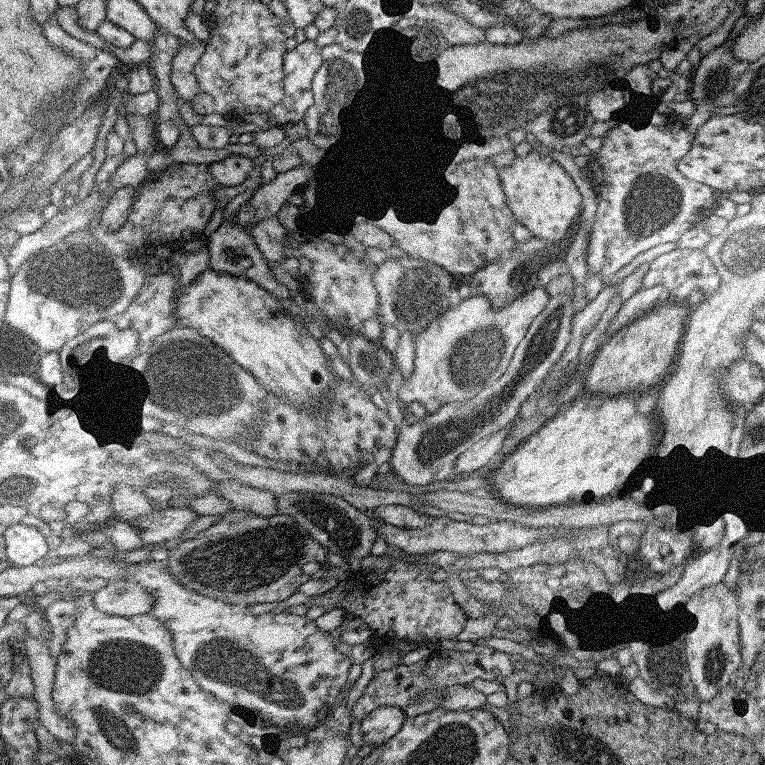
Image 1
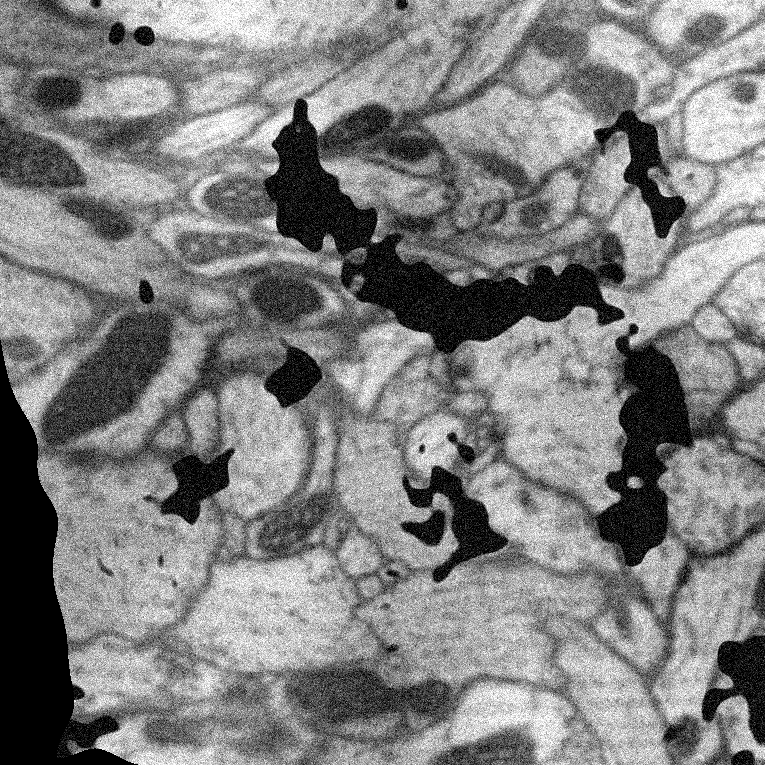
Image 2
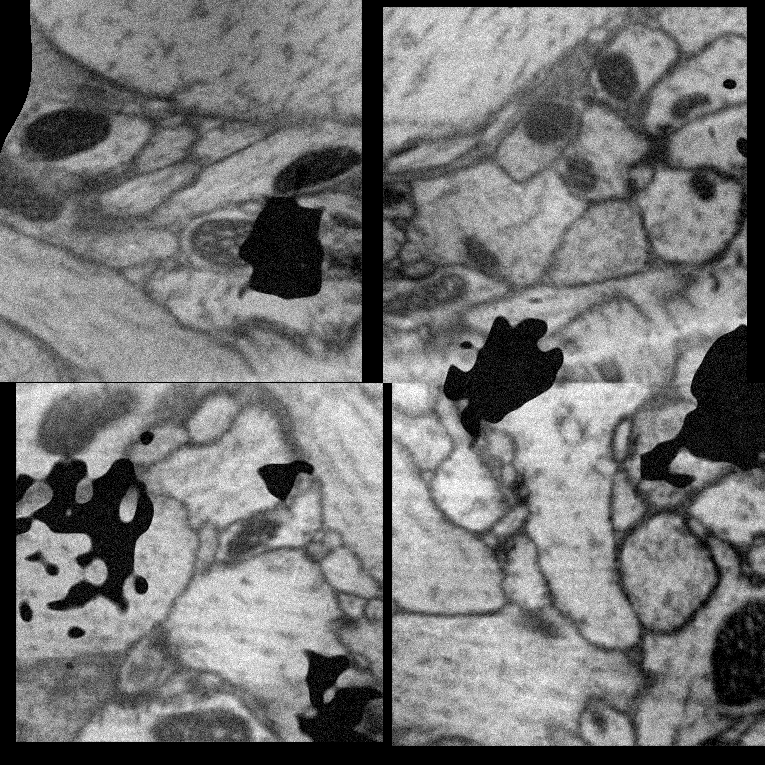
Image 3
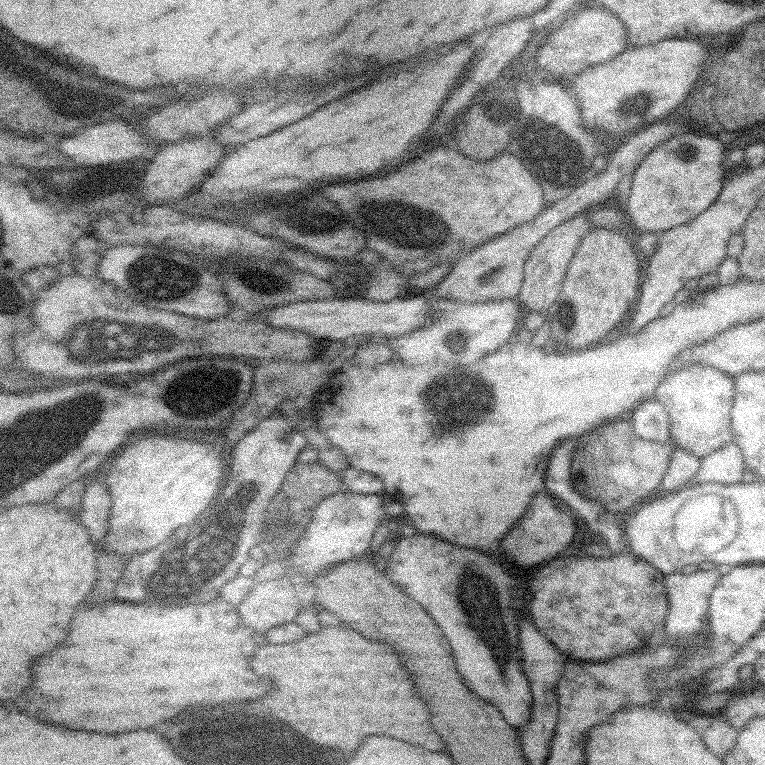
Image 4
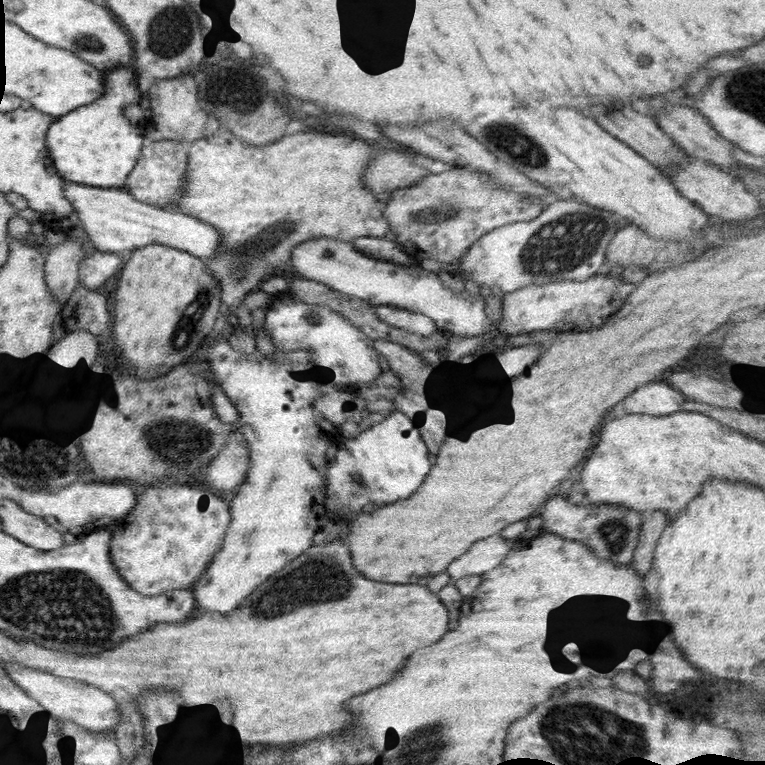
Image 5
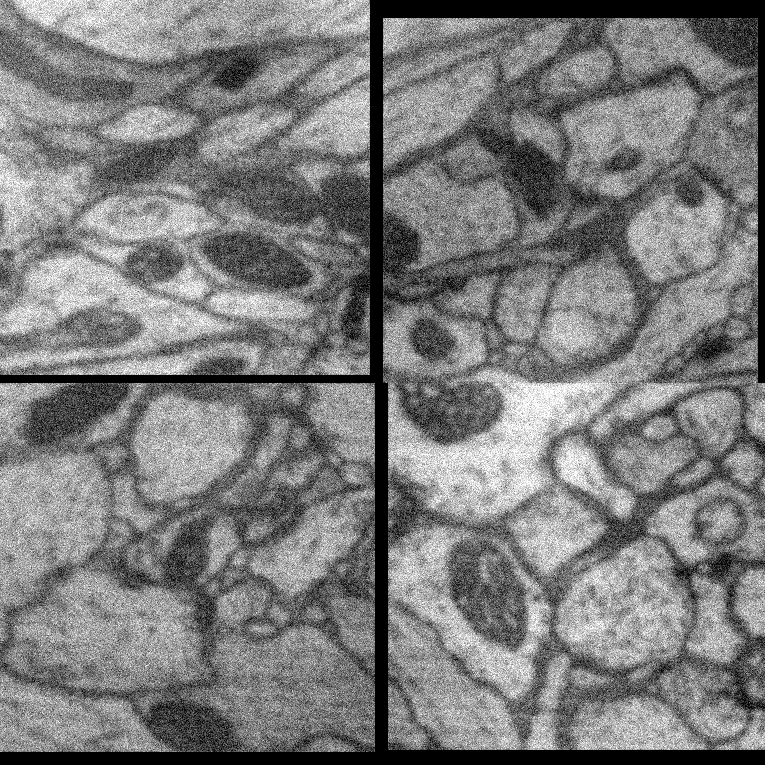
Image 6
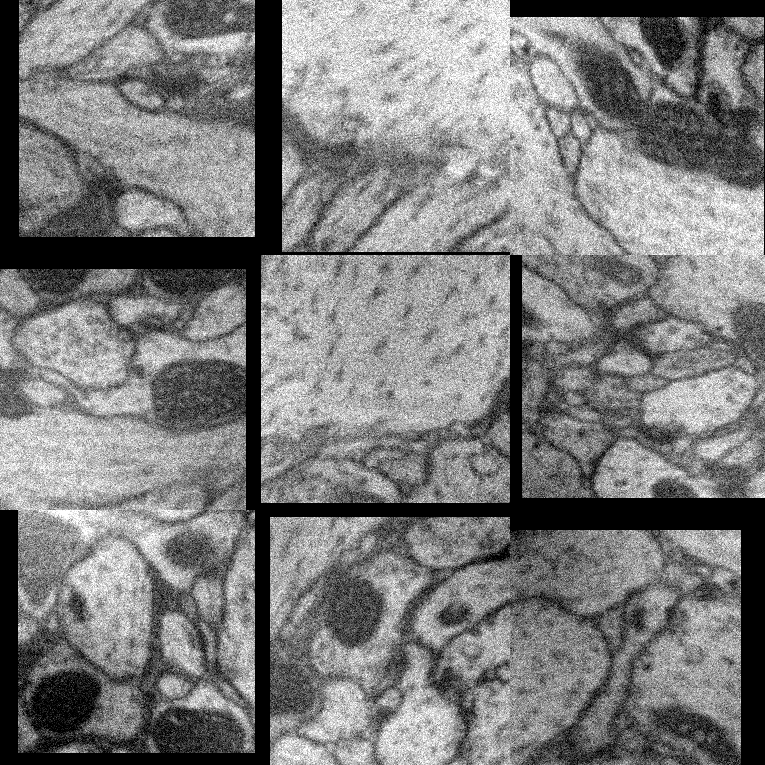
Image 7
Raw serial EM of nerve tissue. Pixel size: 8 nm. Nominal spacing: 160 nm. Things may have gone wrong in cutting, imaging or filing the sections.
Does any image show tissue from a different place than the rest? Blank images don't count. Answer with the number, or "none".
1

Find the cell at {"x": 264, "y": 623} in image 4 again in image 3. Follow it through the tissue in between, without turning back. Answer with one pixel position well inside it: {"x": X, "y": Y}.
{"x": 343, "y": 569}

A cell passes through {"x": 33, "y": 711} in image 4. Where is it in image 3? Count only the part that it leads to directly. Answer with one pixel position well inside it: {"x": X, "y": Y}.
{"x": 265, "y": 622}

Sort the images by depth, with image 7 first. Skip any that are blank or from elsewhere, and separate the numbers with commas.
7, 5, 3, 2, 4, 6

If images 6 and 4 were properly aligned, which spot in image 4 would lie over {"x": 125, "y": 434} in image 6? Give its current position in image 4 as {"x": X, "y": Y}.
{"x": 106, "y": 461}

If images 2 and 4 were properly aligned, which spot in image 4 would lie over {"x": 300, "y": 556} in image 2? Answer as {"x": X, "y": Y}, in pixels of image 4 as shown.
{"x": 195, "y": 602}

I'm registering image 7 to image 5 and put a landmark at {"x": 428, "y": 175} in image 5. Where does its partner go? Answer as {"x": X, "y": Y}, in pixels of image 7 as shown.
{"x": 346, "y": 457}

